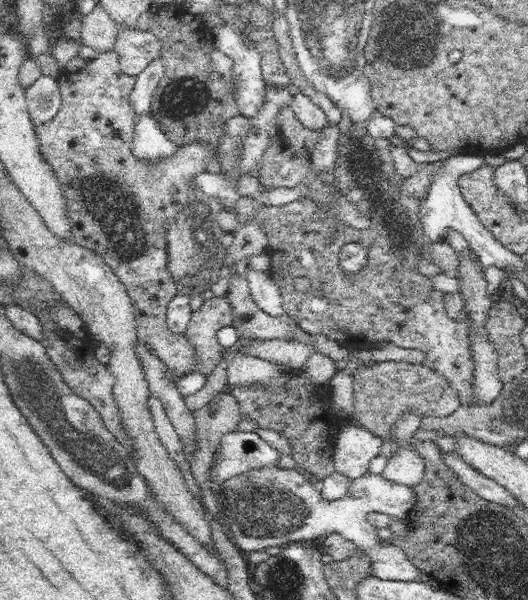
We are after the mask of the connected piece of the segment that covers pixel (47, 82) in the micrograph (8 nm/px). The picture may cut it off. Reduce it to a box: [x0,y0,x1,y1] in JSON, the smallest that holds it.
[25,76,61,125]

